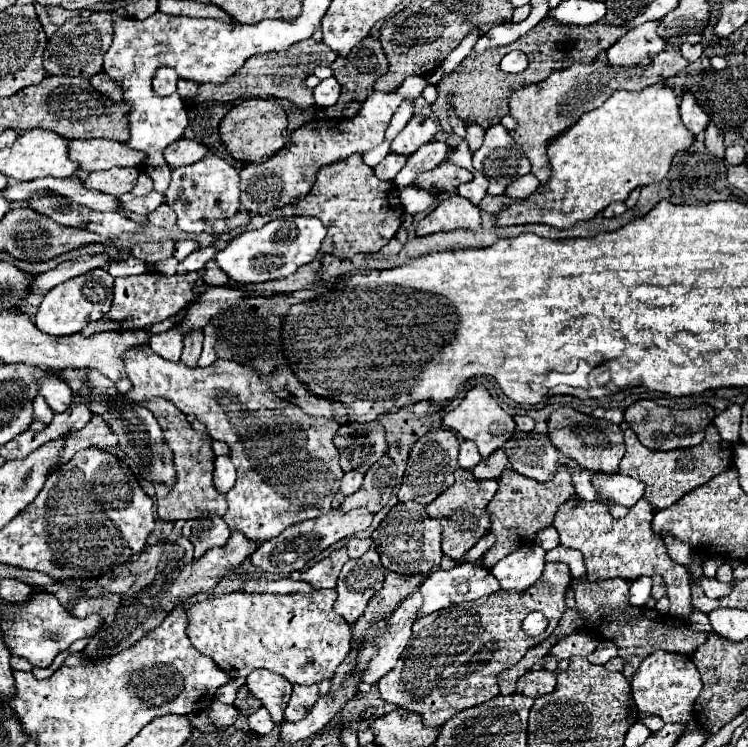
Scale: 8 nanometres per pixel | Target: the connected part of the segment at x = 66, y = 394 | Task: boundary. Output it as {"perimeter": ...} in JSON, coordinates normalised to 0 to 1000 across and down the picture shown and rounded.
{"perimeter":[[[59,505],[59,515],[53,515],[53,529],[64,537],[72,553],[86,553],[96,542],[96,523],[78,505]]]}

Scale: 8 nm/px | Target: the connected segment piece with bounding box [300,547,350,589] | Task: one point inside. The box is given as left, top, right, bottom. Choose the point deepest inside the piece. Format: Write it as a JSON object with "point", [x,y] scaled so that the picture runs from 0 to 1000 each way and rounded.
{"point":[432,770]}

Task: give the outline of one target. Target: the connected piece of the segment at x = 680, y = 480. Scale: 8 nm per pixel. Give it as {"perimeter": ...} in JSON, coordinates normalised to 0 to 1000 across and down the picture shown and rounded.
{"perimeter":[[[947,569],[944,585],[936,596],[920,598],[920,601],[901,601],[901,604],[874,604],[864,601],[848,582],[845,574],[834,577],[837,585],[837,609],[832,612],[829,620],[829,633],[832,636],[845,636],[856,644],[864,647],[864,660],[861,668],[869,671],[874,681],[888,681],[904,673],[909,665],[922,660],[925,655],[947,647],[955,636],[973,631],[979,625],[979,593],[968,590],[955,569]]]}

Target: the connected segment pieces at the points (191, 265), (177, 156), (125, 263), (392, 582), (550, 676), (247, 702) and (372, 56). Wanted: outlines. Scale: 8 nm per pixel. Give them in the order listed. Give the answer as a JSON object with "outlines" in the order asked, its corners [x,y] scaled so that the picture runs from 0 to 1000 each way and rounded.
{"outlines":[[[[281,328],[281,331],[273,331],[273,333],[262,333],[259,339],[254,339],[246,349],[238,352],[238,363],[235,368],[246,368],[246,365],[254,365],[254,363],[270,363],[273,355],[286,347],[289,341],[289,331]]],[[[241,186],[241,189],[235,189],[235,194],[227,194],[219,205],[222,205],[219,210],[222,210],[225,221],[227,221],[230,226],[235,226],[235,224],[257,221],[257,218],[273,213],[281,202],[278,202],[273,194],[262,191],[262,189]]],[[[172,343],[163,349],[152,349],[147,353],[144,364],[152,371],[164,371],[171,368],[186,368],[199,361],[199,356],[182,347],[179,343]]],[[[524,764],[516,767],[516,775],[513,775],[511,788],[503,791],[503,797],[495,802],[487,823],[471,839],[471,850],[473,850],[473,858],[476,858],[476,869],[481,869],[492,837],[505,834],[508,829],[519,829],[527,821],[527,815],[548,794],[553,794],[553,788],[559,788],[564,783],[564,778],[567,778],[564,770],[540,772],[540,770],[532,770],[532,767],[524,767]]],[[[722,896],[722,898],[706,898],[693,912],[690,928],[701,928],[701,930],[709,930],[711,936],[717,936],[717,933],[735,928],[741,920],[743,920],[743,901]]],[[[324,917],[324,920],[318,922],[313,944],[316,944],[316,949],[318,949],[324,957],[329,957],[329,960],[337,957],[337,952],[345,952],[345,949],[350,946],[350,941],[332,925],[329,917]]],[[[489,50],[465,71],[465,76],[455,76],[444,84],[447,103],[457,114],[457,127],[452,141],[433,146],[439,157],[457,157],[457,149],[468,135],[487,138],[492,124],[500,122],[500,111],[505,103],[519,98],[519,79],[508,60],[505,50]]]]}

